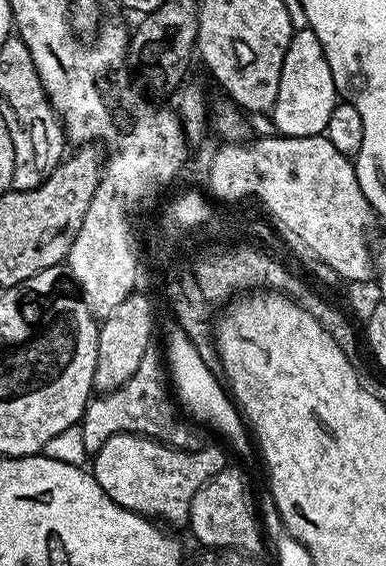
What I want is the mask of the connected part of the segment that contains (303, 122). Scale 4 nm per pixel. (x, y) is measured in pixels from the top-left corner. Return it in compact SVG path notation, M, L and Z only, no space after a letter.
M309 27L292 31L289 50L285 50L285 62L281 66L277 98L269 113L269 119L275 123L274 131L293 138L322 136L327 131L329 114L333 114L336 103L333 70L329 70L325 50L321 50L317 34L313 34Z

